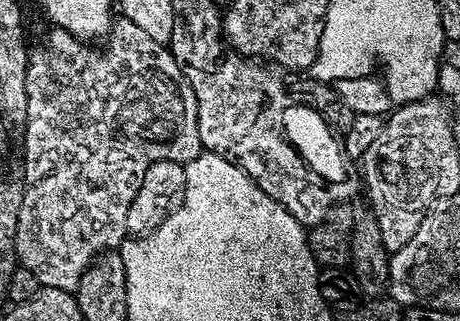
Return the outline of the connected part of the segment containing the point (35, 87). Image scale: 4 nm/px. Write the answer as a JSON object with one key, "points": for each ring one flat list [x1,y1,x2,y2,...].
{"points":[[124,16,114,21,104,43,105,51,100,54,97,50,88,50,86,43,74,34,60,28,50,29,50,34,36,47,29,51,29,67,27,68,27,116,23,133,25,133,25,174,23,181,26,185,23,204,19,212,17,225,17,260,24,269,35,276,41,286,63,288,76,291,79,280,88,266,92,266,97,255,113,252,120,247,127,237,127,208,131,208,131,200,141,187,143,176,151,164,159,160,171,160,187,164,203,153,199,140,199,124,197,123,197,101,195,92,191,92,191,84,183,76,179,64,175,64,173,53,168,45,161,45,147,36,138,25]]}

